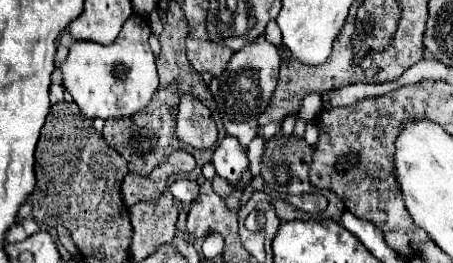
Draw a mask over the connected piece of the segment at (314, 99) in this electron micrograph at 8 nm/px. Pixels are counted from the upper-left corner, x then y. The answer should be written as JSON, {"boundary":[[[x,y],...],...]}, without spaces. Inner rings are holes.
{"boundary":[[[307,94],[301,104],[301,110],[295,114],[295,118],[313,120],[319,110],[321,110],[321,94]]]}

